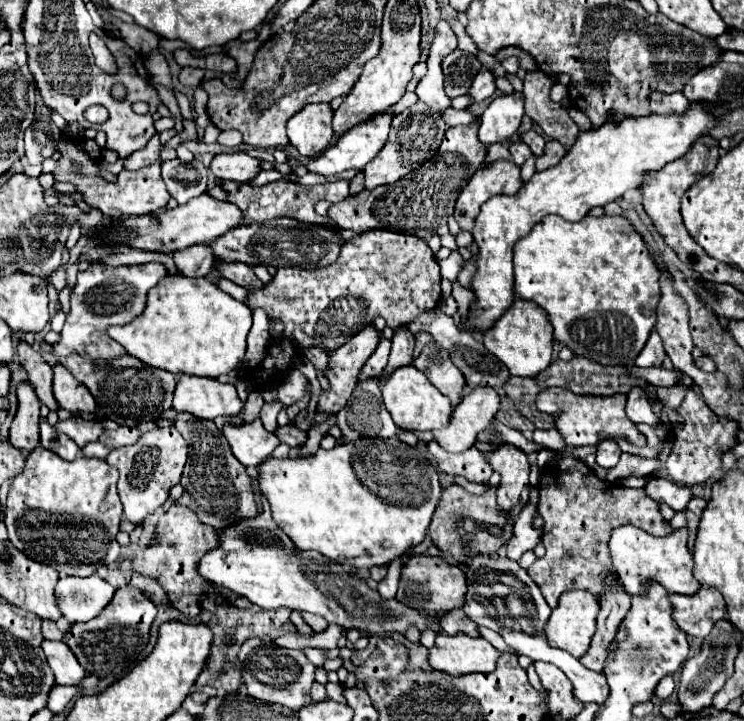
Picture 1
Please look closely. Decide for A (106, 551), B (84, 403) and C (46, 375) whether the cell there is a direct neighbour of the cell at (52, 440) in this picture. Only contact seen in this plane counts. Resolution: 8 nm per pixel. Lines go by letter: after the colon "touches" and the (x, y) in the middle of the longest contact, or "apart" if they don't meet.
A: touches (57, 455)
B: apart
C: apart

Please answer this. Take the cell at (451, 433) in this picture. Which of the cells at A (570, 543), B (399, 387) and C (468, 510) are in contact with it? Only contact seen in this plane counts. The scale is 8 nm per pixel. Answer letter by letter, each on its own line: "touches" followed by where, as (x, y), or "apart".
A: apart
B: touches (448, 421)
C: apart

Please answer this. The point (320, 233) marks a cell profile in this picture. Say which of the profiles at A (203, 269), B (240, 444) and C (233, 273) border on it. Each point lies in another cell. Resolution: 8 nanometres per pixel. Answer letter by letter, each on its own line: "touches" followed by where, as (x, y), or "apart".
A: touches (212, 250)
B: apart
C: touches (233, 261)

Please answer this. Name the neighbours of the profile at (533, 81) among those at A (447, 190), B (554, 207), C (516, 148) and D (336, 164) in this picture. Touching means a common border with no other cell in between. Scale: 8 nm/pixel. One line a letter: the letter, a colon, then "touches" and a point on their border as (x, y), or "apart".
A: apart
B: touches (574, 140)
C: apart
D: apart

